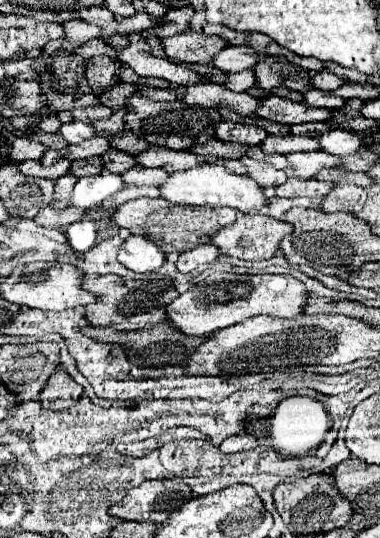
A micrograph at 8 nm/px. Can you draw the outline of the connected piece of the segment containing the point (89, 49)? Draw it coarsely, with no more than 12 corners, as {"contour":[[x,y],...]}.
{"contour":[[89,40],[73,52],[85,60],[109,56],[117,60],[115,48],[103,40]]}

